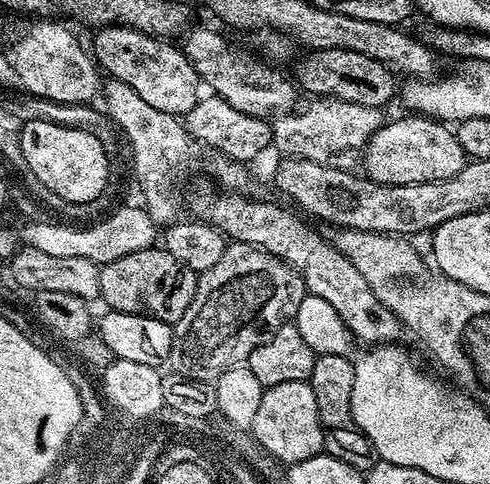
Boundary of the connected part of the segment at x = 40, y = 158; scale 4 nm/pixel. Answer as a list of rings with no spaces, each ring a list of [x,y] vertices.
[[[48,119],[24,122],[21,140],[27,172],[42,184],[45,192],[53,192],[69,202],[89,202],[110,183],[109,156],[100,138],[87,129]]]

